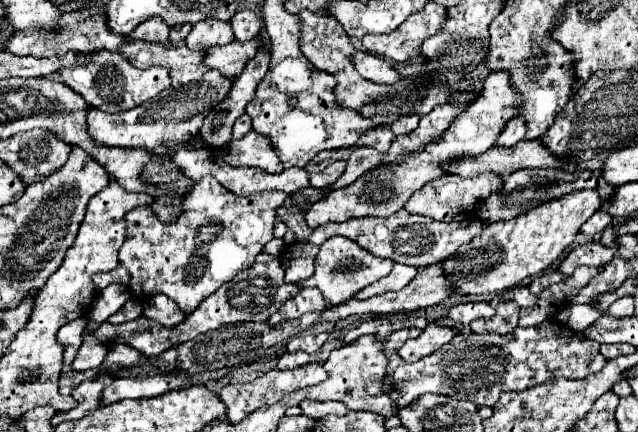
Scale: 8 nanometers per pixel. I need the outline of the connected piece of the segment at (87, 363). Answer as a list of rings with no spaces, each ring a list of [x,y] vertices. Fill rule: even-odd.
[[[85,330],[83,332],[83,346],[79,348],[79,354],[73,360],[73,370],[85,372],[85,370],[97,368],[103,362],[105,354],[107,354],[107,348],[103,344],[99,344],[95,338],[91,338]]]

